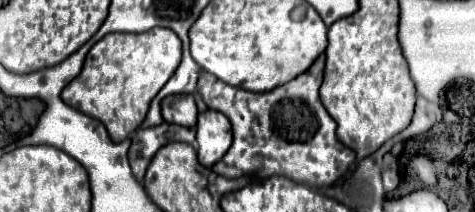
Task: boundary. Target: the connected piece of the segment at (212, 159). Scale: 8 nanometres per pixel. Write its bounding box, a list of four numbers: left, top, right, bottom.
[196,110,232,166]

